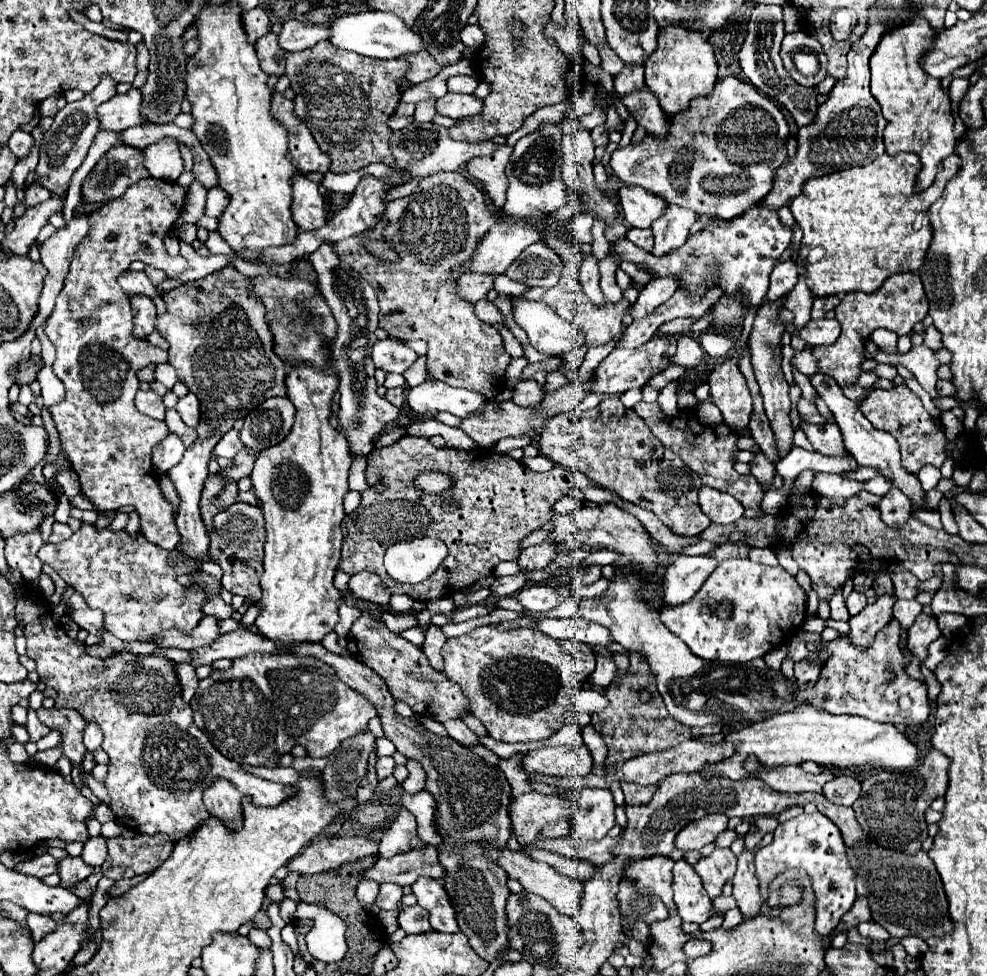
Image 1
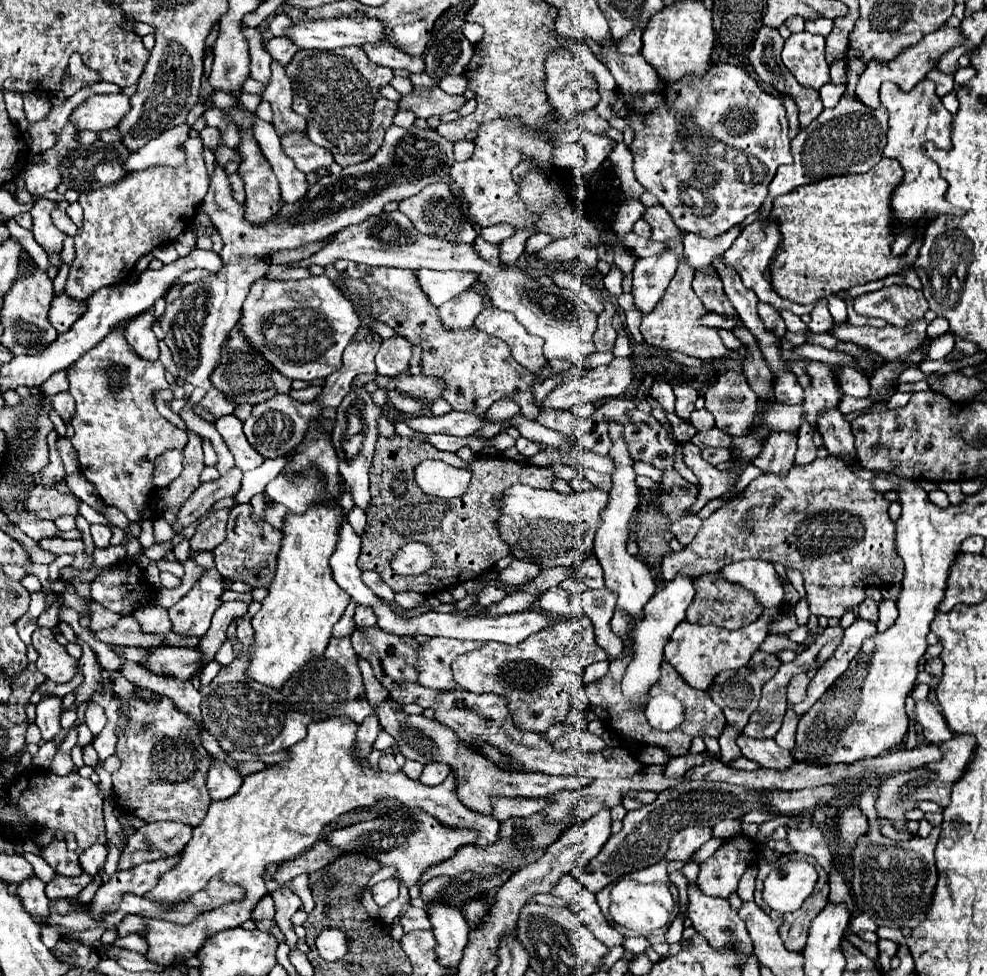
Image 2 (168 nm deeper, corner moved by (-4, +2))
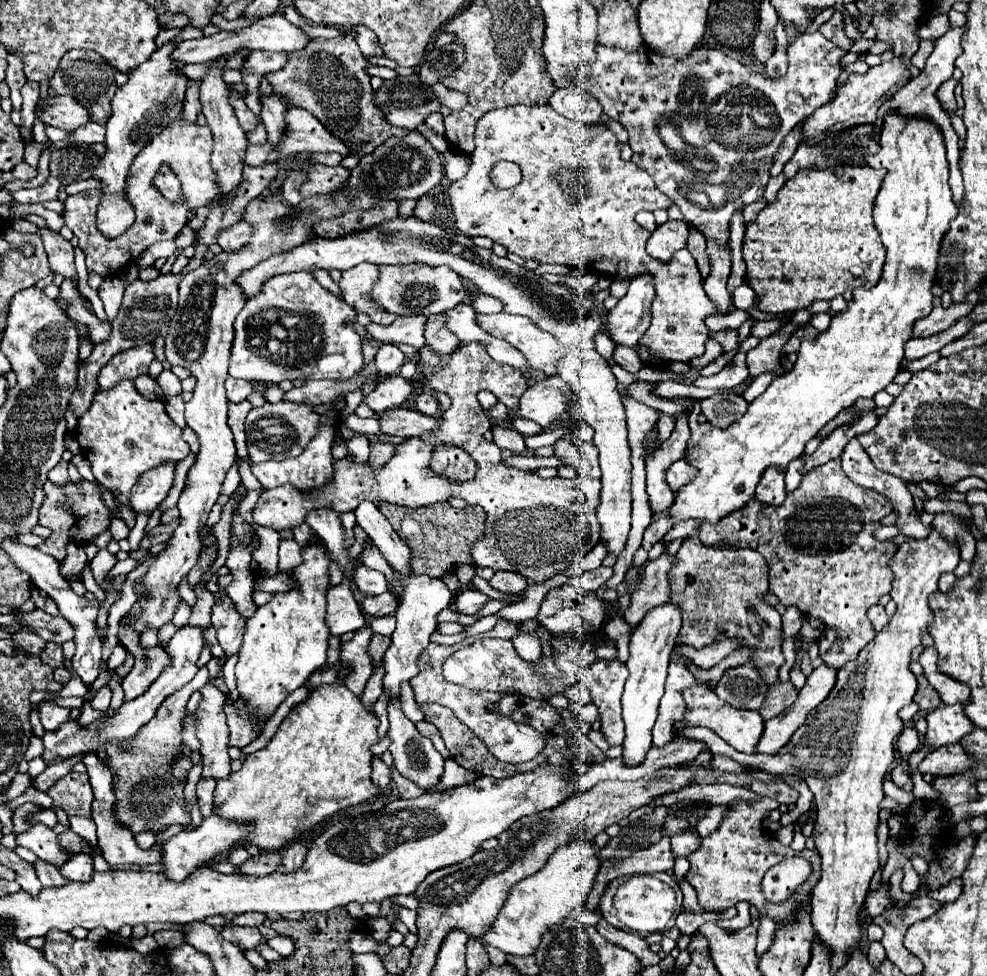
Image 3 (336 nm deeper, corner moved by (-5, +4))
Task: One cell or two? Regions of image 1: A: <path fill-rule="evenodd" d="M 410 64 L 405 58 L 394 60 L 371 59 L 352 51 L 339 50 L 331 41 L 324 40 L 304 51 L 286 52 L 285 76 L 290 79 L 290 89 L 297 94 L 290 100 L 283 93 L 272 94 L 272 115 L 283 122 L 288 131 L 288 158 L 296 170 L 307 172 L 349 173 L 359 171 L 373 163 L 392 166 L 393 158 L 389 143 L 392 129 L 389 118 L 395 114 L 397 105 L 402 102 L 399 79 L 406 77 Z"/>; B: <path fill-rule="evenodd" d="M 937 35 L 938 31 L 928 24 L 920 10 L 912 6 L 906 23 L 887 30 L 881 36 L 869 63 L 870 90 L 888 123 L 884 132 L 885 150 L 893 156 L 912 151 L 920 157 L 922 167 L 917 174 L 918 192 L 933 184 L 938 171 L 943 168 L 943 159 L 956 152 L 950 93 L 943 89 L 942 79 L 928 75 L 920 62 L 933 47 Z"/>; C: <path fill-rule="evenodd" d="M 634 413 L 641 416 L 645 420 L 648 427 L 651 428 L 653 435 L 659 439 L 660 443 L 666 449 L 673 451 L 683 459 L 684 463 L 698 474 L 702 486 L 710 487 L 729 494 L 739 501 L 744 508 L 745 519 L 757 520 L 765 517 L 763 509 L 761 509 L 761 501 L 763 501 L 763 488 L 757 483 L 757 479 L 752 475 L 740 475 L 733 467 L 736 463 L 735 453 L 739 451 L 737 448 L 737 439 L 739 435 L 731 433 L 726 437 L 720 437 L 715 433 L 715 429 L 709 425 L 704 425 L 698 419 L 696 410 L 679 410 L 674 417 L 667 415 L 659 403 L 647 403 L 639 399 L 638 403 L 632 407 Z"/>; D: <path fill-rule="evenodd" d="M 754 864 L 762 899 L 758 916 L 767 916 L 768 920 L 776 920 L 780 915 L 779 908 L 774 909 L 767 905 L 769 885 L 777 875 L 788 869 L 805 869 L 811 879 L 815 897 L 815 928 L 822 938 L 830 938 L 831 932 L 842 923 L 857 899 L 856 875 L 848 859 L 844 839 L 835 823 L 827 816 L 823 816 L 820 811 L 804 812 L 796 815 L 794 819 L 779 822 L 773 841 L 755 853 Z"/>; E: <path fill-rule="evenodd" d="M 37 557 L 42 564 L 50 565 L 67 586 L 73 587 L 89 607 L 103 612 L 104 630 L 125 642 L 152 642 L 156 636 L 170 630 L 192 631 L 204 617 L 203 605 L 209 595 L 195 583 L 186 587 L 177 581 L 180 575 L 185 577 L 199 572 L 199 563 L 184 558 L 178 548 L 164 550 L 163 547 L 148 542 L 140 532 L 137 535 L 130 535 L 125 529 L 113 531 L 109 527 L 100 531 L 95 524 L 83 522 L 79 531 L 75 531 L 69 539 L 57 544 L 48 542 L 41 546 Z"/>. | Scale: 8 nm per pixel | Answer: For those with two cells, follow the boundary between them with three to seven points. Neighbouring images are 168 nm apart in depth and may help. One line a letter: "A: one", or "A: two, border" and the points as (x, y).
A: two, border (293, 100), (292, 104), (296, 116), (310, 131), (318, 146), (330, 157), (330, 169)
B: one
C: one
D: one
E: one

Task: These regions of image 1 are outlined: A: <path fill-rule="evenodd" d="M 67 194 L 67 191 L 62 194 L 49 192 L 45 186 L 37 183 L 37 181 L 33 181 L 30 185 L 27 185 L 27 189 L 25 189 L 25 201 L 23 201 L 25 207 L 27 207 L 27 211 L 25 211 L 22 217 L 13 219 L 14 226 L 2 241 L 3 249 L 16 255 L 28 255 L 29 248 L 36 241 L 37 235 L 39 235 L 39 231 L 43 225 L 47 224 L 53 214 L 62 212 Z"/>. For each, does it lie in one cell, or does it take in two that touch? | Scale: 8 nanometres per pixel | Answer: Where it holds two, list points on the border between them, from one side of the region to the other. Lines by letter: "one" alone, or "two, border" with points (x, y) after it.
A: two, border (51, 192), (49, 198), (27, 208)

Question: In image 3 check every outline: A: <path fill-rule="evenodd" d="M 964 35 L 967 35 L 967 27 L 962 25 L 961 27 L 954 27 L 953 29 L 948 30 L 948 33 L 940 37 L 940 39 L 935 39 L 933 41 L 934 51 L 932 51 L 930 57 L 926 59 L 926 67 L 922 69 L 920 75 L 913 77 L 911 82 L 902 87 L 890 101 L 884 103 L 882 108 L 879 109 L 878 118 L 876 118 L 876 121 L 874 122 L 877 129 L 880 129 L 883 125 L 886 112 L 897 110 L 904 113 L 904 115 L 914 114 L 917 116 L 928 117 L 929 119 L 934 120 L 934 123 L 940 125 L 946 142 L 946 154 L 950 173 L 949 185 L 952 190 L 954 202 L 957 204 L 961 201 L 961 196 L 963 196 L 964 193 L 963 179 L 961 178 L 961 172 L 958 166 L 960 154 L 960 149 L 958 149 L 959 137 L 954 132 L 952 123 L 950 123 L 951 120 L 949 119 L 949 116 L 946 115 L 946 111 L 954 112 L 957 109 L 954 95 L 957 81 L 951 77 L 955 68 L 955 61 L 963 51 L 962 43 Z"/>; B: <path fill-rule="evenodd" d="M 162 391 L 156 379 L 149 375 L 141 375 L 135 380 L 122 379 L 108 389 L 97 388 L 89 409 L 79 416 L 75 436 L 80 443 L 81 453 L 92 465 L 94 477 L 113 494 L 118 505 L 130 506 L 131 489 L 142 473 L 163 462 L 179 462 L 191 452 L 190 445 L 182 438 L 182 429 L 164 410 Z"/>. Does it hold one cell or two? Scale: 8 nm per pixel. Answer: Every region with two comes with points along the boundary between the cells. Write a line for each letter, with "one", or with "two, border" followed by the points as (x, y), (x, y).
A: two, border (951, 78), (948, 78), (936, 92), (941, 107), (945, 111)
B: two, border (134, 380), (135, 388), (146, 398), (162, 399)

